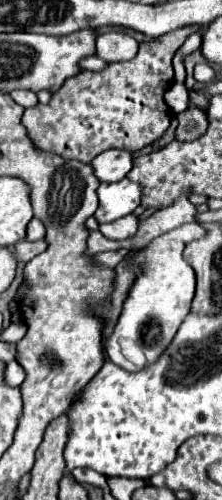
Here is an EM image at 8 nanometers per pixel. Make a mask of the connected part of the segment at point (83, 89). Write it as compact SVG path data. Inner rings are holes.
M203 25L175 29L159 39L141 43L131 61L109 63L101 71L81 71L77 77L69 77L47 105L37 103L25 109L23 125L33 145L65 159L91 163L95 155L107 149L125 149L133 153L159 139L173 117L163 101L163 93L173 83L171 57L185 39L199 29L203 29Z

